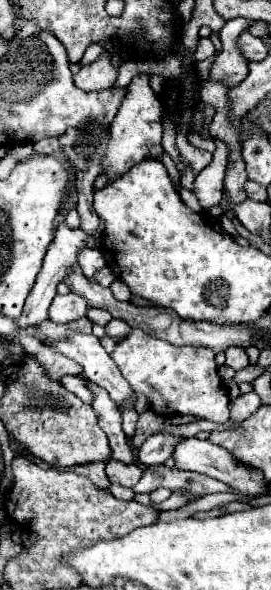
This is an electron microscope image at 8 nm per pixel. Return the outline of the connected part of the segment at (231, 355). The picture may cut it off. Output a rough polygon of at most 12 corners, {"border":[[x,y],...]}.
{"border":[[244,348],[226,350],[226,366],[240,370],[248,364]]}

